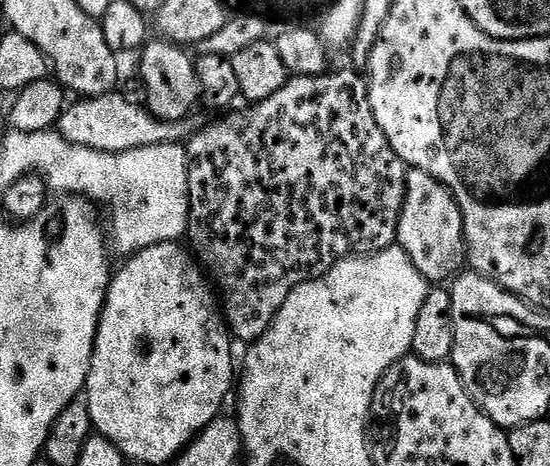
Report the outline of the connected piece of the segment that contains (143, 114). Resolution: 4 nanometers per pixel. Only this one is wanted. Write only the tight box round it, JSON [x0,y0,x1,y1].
[56,93,191,154]

